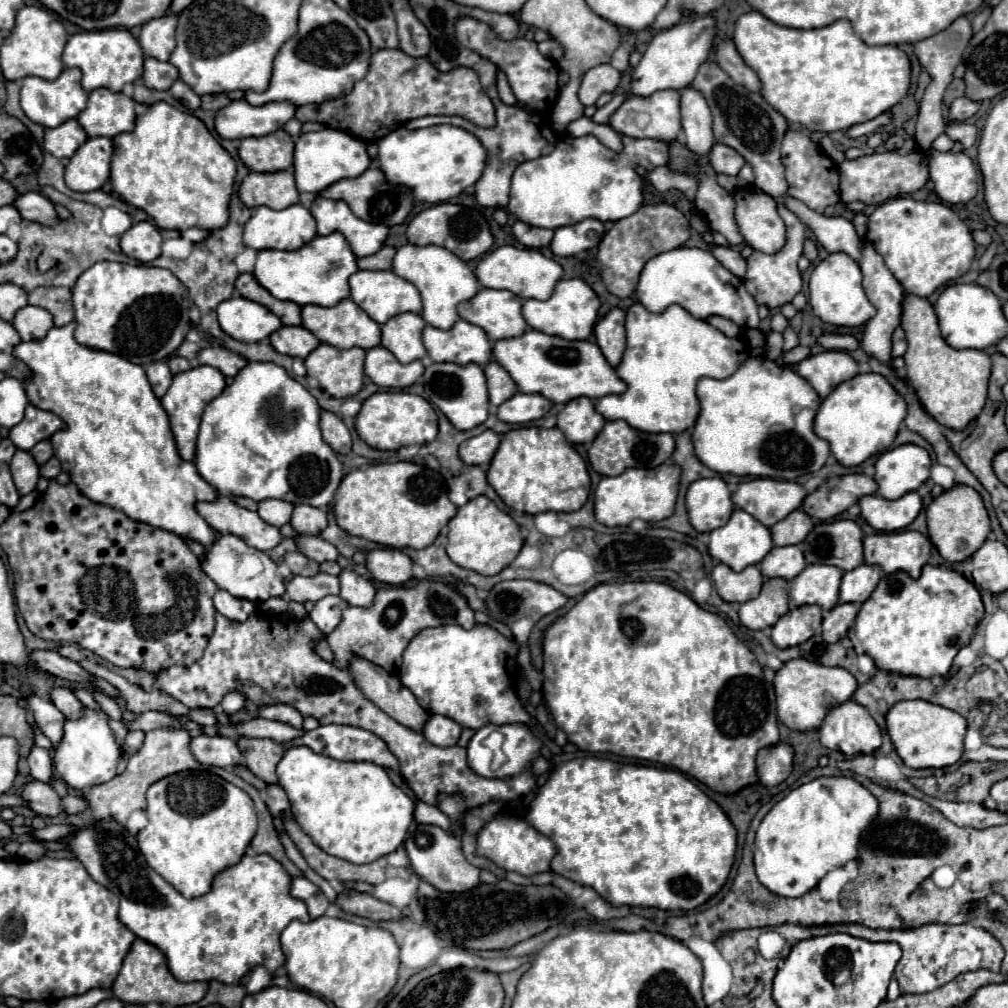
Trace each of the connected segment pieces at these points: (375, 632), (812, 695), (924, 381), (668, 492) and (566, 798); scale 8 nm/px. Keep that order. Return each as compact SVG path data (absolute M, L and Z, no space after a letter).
M418 579L412 587L376 589L376 597L370 607L348 605L342 611L340 625L330 635L326 635L326 641L336 655L334 659L336 667L346 669L348 663L338 663L338 659L348 659L350 655L356 653L388 671L394 671L402 663L402 651L418 631L426 627L446 625L446 623L462 625L470 629L476 625L474 611L468 607L466 599L460 593L448 587L448 583Z
M792 659L776 673L774 689L780 721L794 731L812 731L822 725L832 707L852 699L854 691L858 689L858 681L842 667L824 667L806 659Z
M912 293L904 295L902 301L902 321L900 327L906 333L908 351L904 353L906 377L916 389L922 407L940 423L950 429L962 431L986 403L988 379L990 379L990 355L978 349L954 349L950 347L938 327L938 317L934 305L928 299L916 297Z
M662 463L654 469L626 469L616 477L602 477L594 491L594 511L596 519L606 527L626 527L634 519L642 521L662 521L674 513L682 469L674 463Z
M598 757L556 763L548 781L528 803L524 819L556 845L550 869L594 889L612 907L696 909L722 889L736 853L736 829L720 805L680 771L652 765L618 763Z

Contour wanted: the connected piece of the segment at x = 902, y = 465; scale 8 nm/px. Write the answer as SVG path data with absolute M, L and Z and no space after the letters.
M900 445L884 451L876 461L878 495L884 499L900 499L916 491L930 477L930 455L918 445Z

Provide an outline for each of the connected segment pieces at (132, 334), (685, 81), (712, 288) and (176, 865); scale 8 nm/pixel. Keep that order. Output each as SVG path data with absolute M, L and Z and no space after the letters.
M100 261L78 277L72 303L78 343L122 355L138 365L170 357L190 331L188 289L176 275L160 267Z
M704 15L686 23L678 23L670 29L658 31L650 41L642 61L632 73L632 95L652 95L660 89L684 89L694 81L698 67L708 61L716 37L716 17Z
M678 247L650 259L650 263L642 269L636 295L650 313L662 313L670 305L680 305L696 319L720 315L734 321L744 331L758 329L760 325L758 305L746 291L744 281L732 275L710 251L696 247Z
M206 769L174 773L152 783L146 791L146 801L148 825L138 833L140 851L144 853L146 863L184 897L200 897L208 893L212 879L226 867L236 865L256 835L256 811L252 799L236 785Z

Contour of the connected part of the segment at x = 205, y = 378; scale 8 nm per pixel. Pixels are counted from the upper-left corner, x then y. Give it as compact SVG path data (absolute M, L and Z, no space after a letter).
M198 365L198 367L190 369L190 371L184 371L184 373L174 375L170 389L166 391L166 395L160 401L162 401L164 411L168 413L168 419L170 419L170 425L172 425L172 433L176 437L178 451L180 451L182 459L186 459L186 461L192 461L194 459L194 455L196 455L198 427L200 427L200 421L202 421L204 407L214 397L218 397L224 391L224 387L226 387L224 375L218 369L206 367L206 365Z

